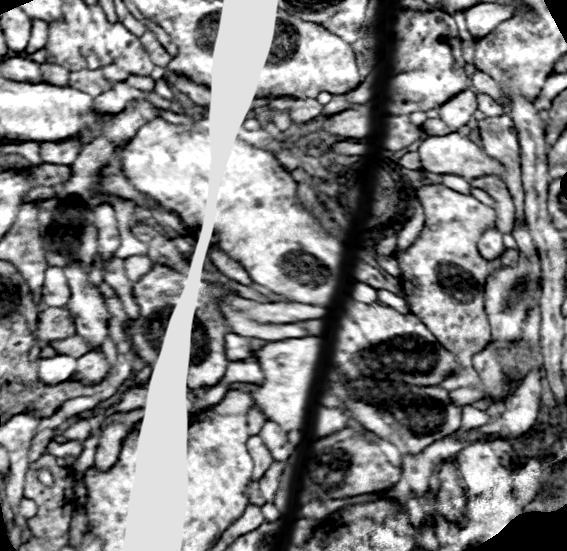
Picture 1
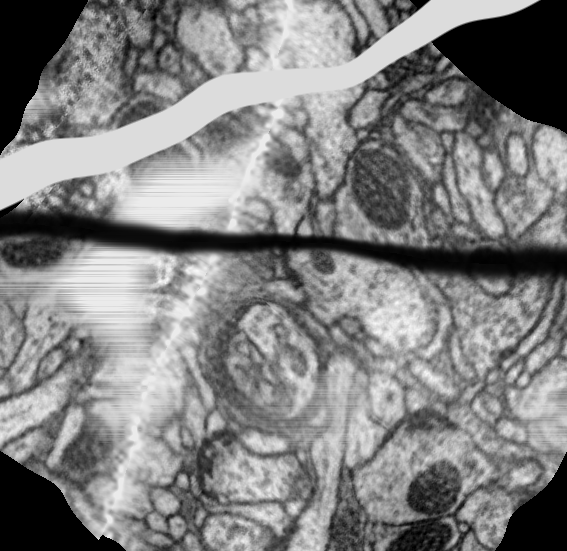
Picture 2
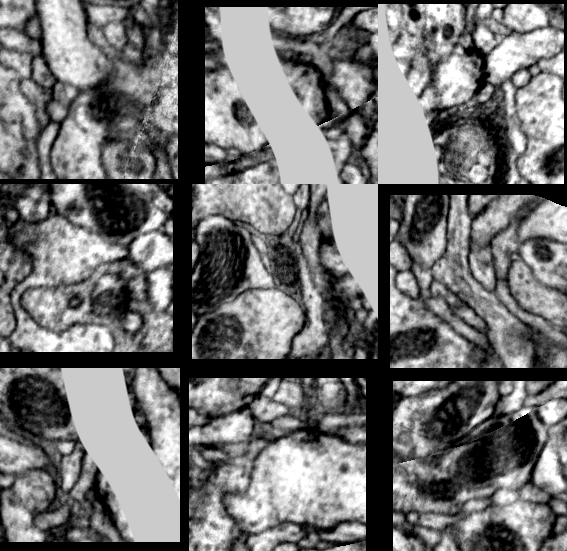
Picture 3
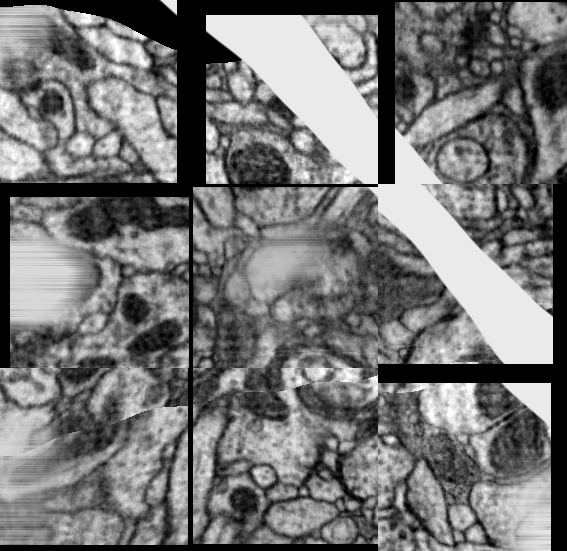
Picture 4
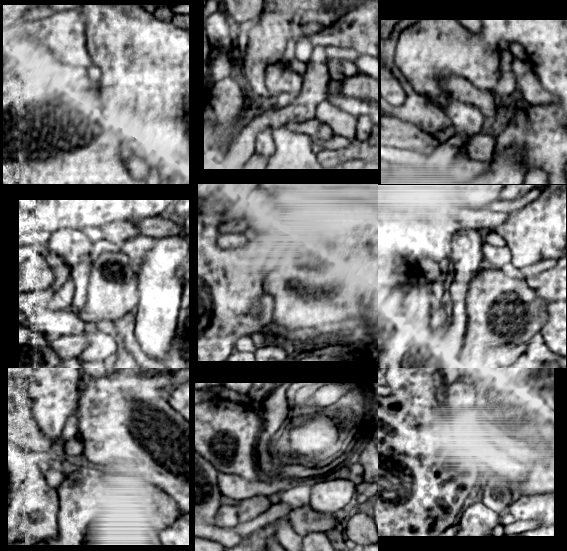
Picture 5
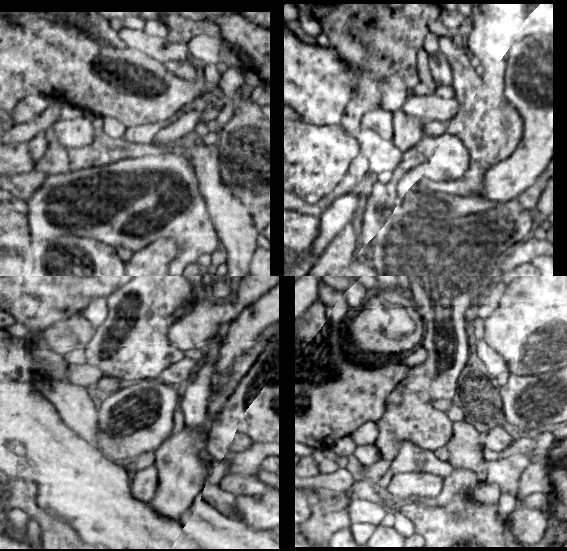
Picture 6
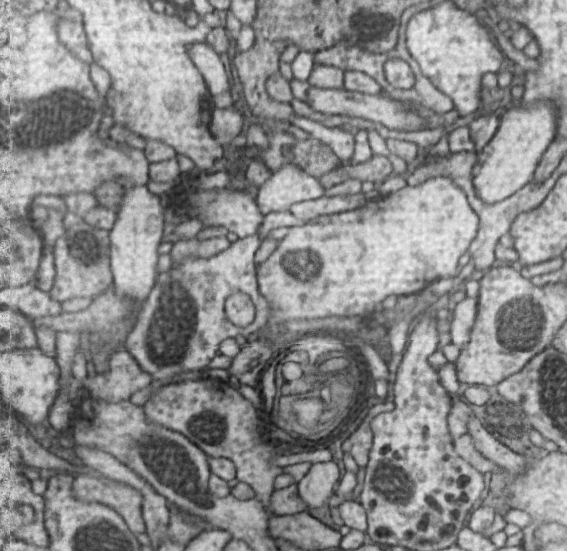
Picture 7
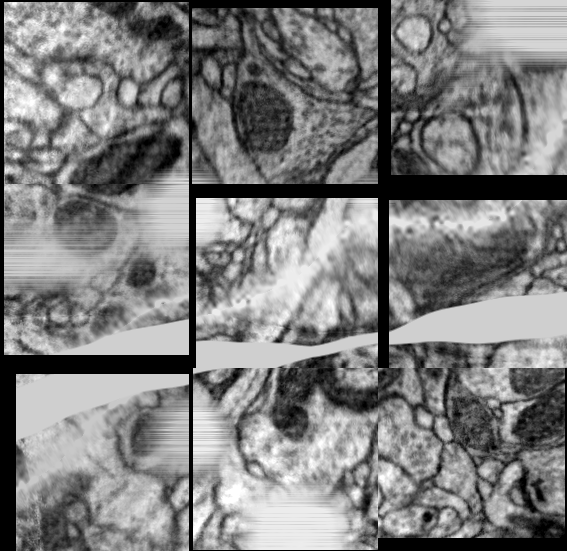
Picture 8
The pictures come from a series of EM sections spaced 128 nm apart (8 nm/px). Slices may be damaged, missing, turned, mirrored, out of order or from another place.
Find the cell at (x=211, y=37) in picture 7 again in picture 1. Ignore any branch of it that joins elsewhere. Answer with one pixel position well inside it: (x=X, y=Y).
(x=79, y=432)

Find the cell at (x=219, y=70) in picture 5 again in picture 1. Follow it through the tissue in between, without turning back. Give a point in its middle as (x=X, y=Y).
(x=108, y=454)

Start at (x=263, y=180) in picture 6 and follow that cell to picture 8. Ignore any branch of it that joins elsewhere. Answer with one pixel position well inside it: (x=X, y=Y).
(x=289, y=131)

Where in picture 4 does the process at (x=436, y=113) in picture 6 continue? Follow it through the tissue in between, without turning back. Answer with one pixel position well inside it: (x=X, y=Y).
(x=514, y=97)

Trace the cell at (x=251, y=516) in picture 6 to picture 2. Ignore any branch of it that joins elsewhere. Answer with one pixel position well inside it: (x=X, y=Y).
(x=151, y=462)

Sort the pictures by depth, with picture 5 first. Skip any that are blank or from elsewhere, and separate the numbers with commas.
5, 7, 1, 3, 2, 4, 8, 6

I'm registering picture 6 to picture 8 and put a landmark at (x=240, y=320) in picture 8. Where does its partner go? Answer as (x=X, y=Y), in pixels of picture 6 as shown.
(x=217, y=342)

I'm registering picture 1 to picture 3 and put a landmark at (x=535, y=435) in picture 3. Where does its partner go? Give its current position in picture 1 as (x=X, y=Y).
(x=450, y=421)

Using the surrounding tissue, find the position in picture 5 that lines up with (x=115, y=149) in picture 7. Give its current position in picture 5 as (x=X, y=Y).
(x=126, y=156)

